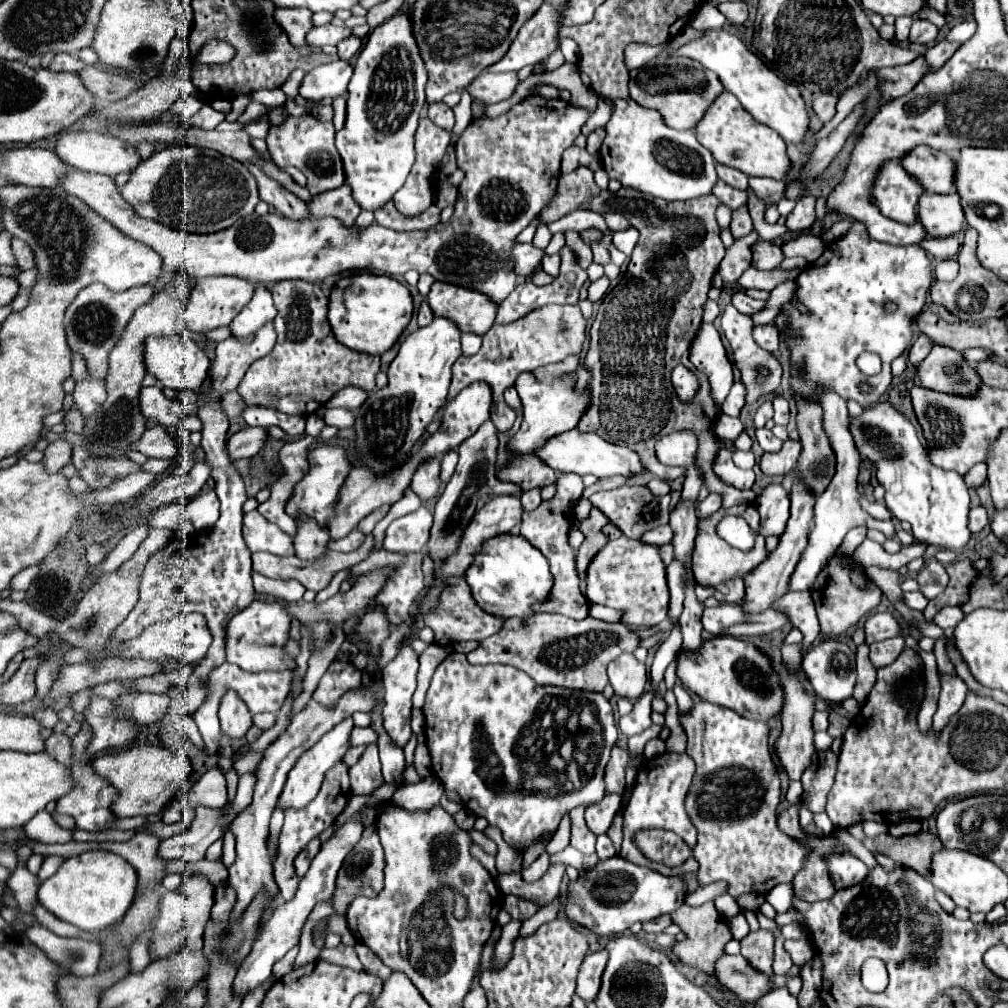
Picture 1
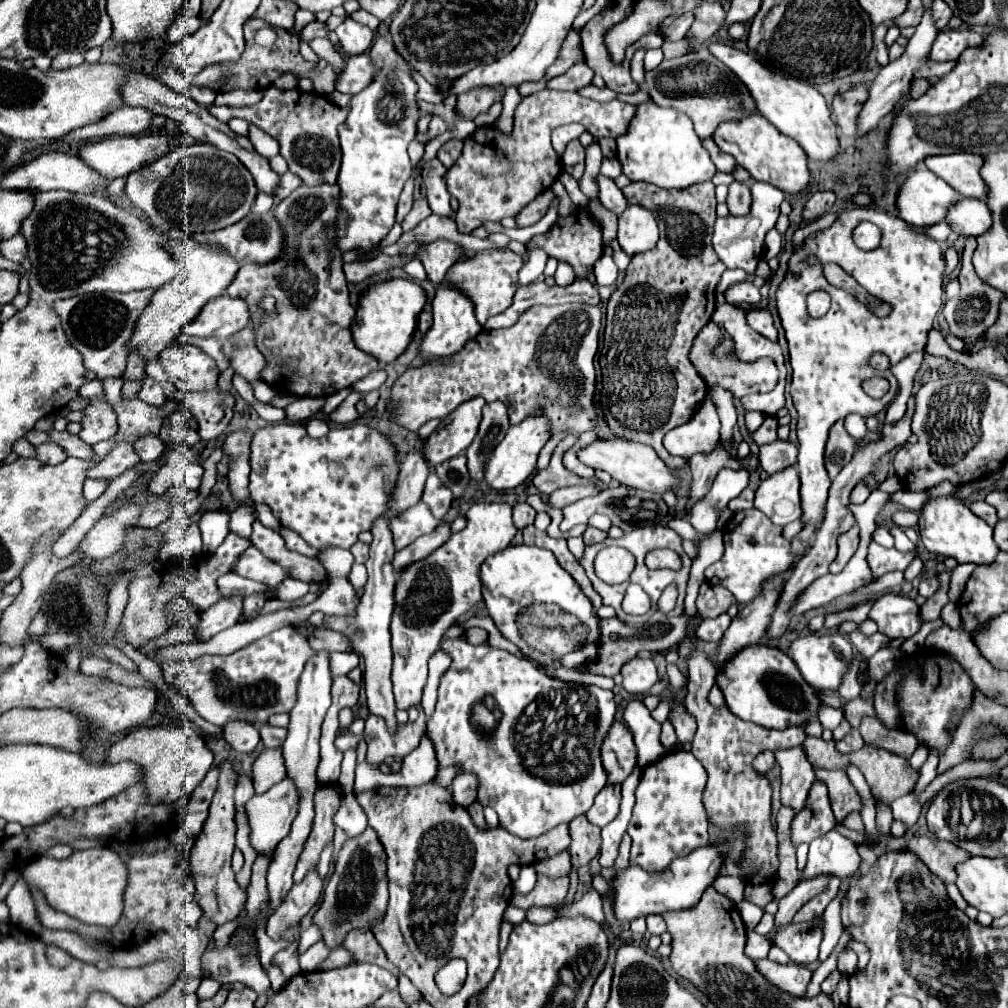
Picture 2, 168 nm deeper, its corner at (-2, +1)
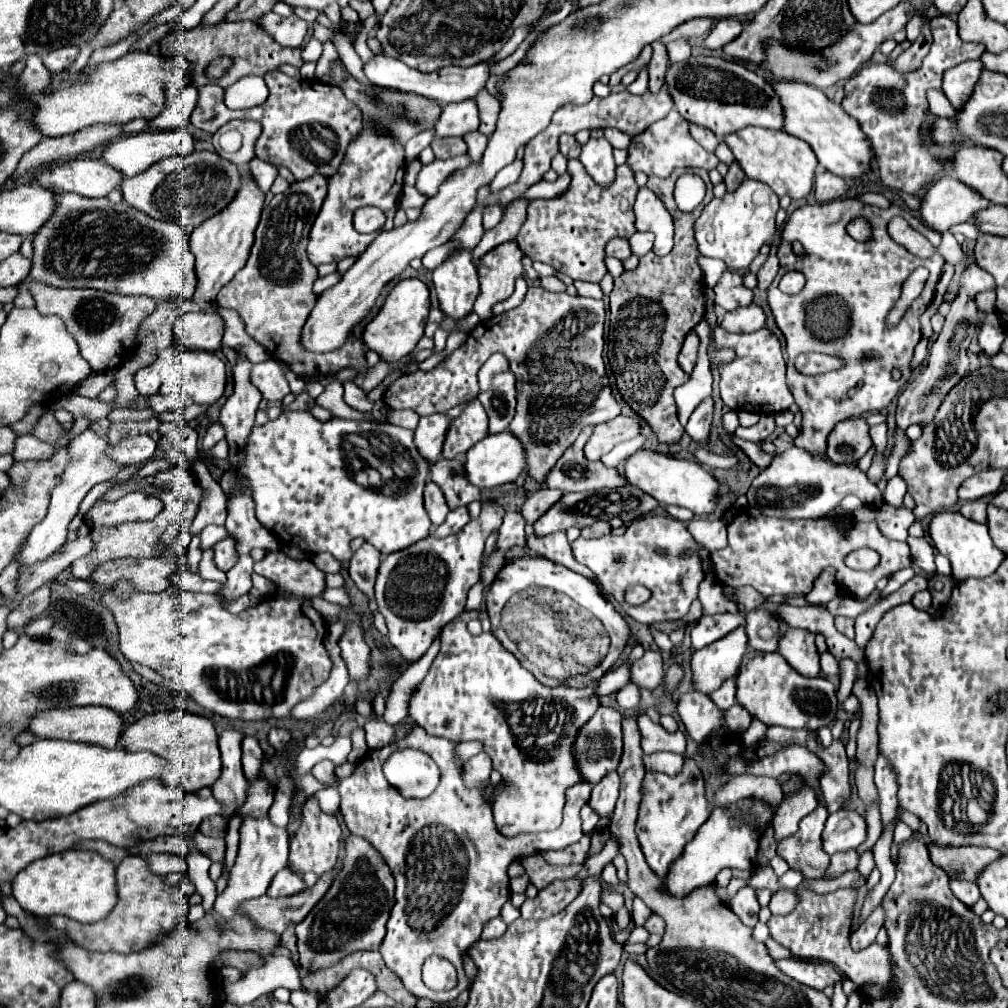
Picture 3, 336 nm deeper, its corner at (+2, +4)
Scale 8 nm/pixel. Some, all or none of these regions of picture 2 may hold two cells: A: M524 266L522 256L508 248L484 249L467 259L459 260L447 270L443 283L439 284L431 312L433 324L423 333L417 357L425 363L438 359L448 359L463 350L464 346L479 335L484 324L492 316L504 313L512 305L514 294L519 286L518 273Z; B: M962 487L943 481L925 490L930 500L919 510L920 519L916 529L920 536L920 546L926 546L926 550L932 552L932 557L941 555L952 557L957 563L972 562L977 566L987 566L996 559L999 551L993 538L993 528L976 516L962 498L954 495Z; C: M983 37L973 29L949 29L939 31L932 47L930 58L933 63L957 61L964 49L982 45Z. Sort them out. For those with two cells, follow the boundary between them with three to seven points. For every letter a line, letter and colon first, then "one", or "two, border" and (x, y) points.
A: two, border (442, 283), (457, 288), (472, 303), (475, 319), (482, 327)
B: one
C: one

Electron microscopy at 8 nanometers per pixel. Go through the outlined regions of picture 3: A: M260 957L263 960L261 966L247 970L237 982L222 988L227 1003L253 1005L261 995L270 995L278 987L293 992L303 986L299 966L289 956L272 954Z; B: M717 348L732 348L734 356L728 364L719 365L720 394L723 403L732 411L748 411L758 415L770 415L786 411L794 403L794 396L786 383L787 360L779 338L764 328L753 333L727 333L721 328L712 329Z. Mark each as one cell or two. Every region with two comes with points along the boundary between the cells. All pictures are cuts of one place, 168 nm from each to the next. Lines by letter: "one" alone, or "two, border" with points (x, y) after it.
A: one
B: one

